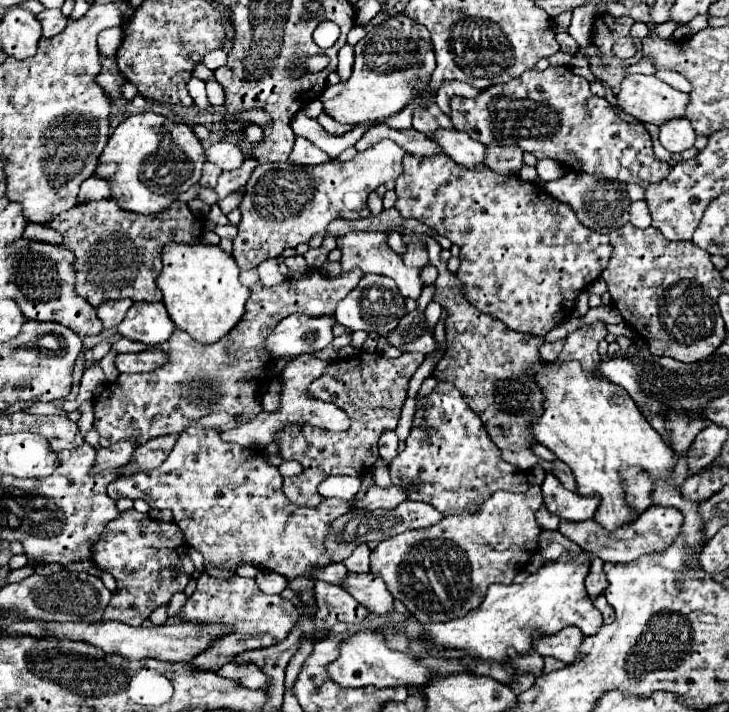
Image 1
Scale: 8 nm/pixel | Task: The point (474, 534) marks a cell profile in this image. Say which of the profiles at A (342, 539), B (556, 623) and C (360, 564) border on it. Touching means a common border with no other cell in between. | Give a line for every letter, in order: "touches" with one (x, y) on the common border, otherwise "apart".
A: touches (413, 528)
B: touches (464, 614)
C: touches (370, 561)

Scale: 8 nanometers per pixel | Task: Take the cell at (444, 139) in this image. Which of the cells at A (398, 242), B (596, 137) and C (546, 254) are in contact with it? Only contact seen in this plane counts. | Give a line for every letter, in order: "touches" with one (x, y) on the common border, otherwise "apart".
A: apart
B: touches (470, 136)
C: touches (460, 164)

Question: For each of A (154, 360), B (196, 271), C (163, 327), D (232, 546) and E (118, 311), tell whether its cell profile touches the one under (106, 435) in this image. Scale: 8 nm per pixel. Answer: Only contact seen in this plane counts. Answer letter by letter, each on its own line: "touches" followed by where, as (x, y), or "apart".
A: touches (154, 368)
B: touches (232, 328)
C: touches (165, 341)
D: touches (199, 426)
E: apart

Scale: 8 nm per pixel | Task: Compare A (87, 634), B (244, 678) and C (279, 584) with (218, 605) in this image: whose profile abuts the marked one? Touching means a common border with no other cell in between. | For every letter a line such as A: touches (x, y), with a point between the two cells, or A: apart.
A: touches (214, 640)
B: touches (223, 665)
C: touches (262, 591)

